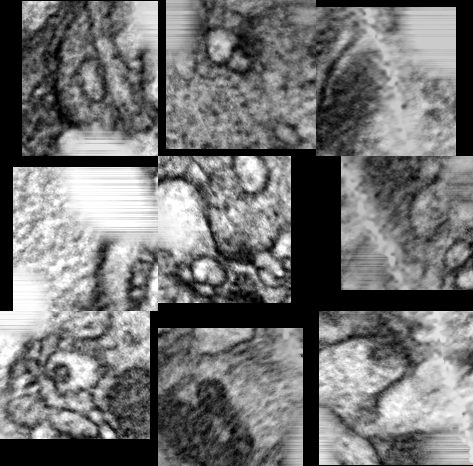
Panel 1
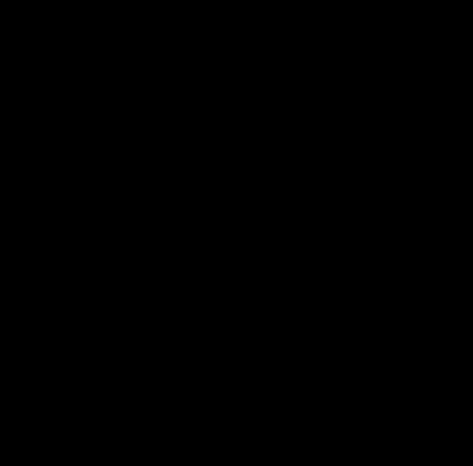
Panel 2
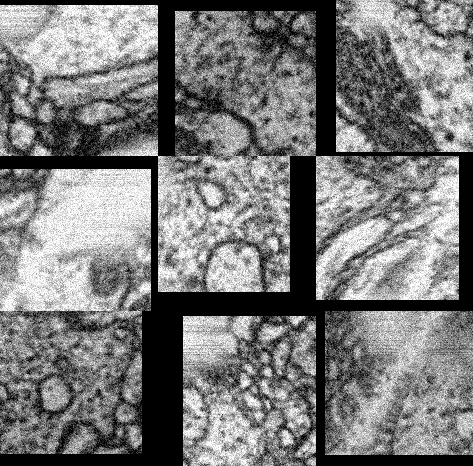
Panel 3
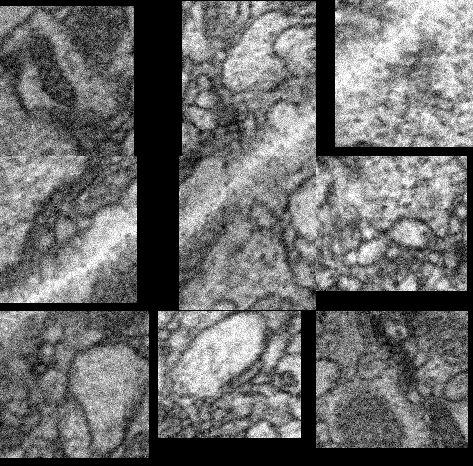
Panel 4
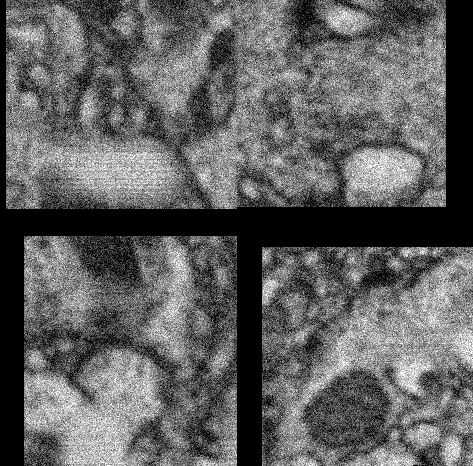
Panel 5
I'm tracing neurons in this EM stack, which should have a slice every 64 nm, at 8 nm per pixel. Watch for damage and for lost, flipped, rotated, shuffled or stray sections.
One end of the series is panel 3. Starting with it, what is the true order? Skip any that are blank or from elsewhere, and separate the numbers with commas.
3, 1, 5, 4

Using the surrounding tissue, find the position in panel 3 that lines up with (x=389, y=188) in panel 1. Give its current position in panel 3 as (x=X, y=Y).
(x=341, y=331)

